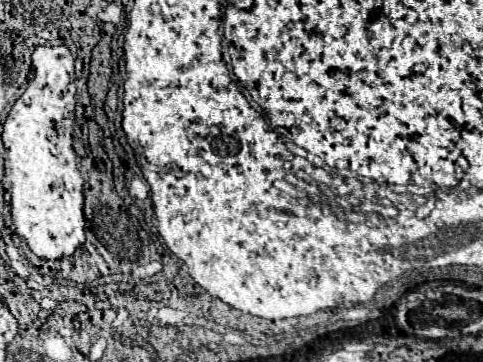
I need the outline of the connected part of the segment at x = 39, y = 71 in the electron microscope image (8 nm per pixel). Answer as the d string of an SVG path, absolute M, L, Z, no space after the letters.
M36 47L32 79L24 95L10 109L2 141L6 147L6 175L12 183L12 219L16 233L42 259L72 255L84 243L84 179L72 149L76 107L74 57L64 47Z

